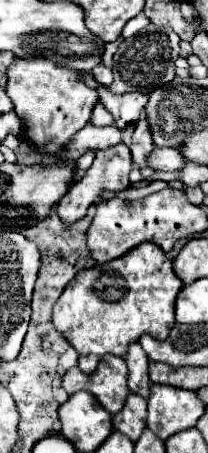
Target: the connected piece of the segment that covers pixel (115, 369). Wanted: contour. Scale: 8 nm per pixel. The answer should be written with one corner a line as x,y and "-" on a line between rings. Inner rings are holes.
105,354
93,374
85,374
75,366
65,372
63,388
67,394
75,394
79,390
91,392
109,414
115,414
123,408
125,398
129,396
125,360

